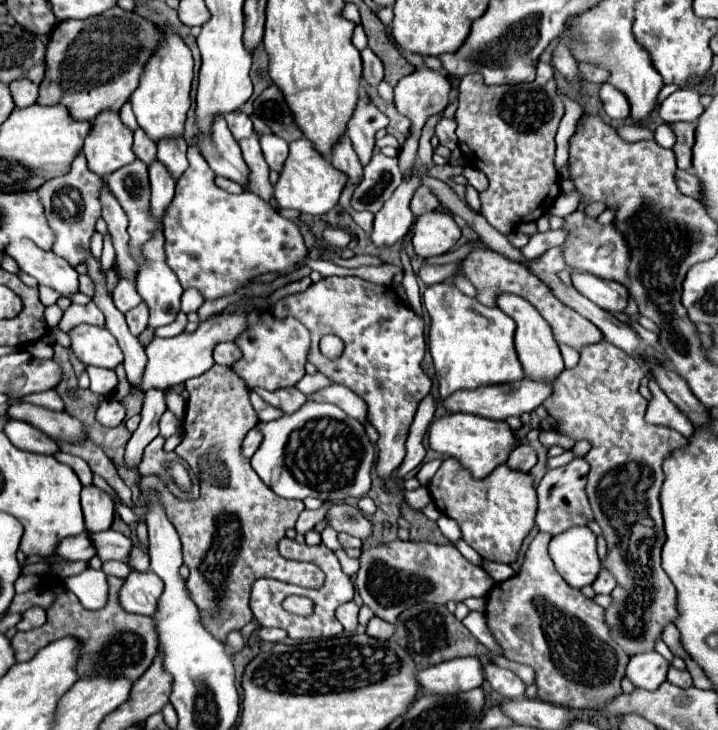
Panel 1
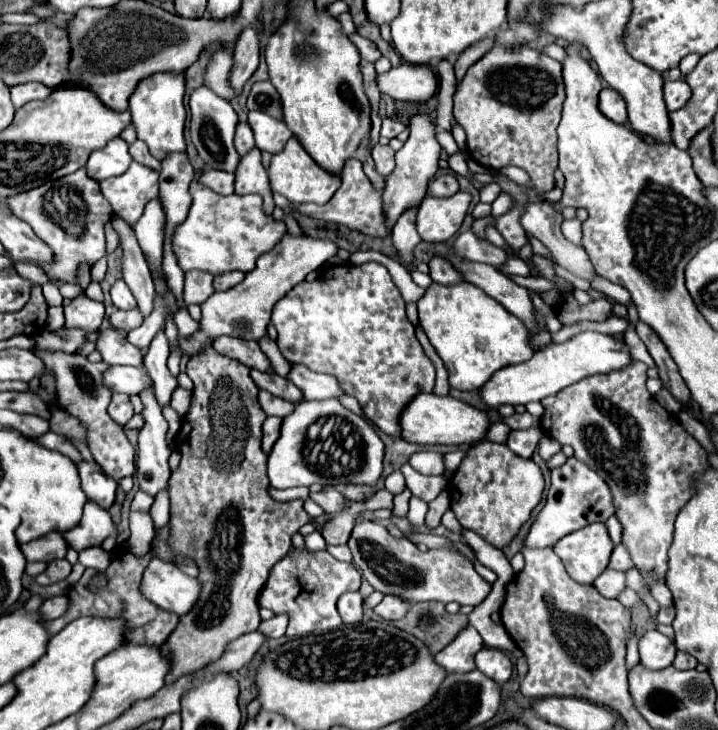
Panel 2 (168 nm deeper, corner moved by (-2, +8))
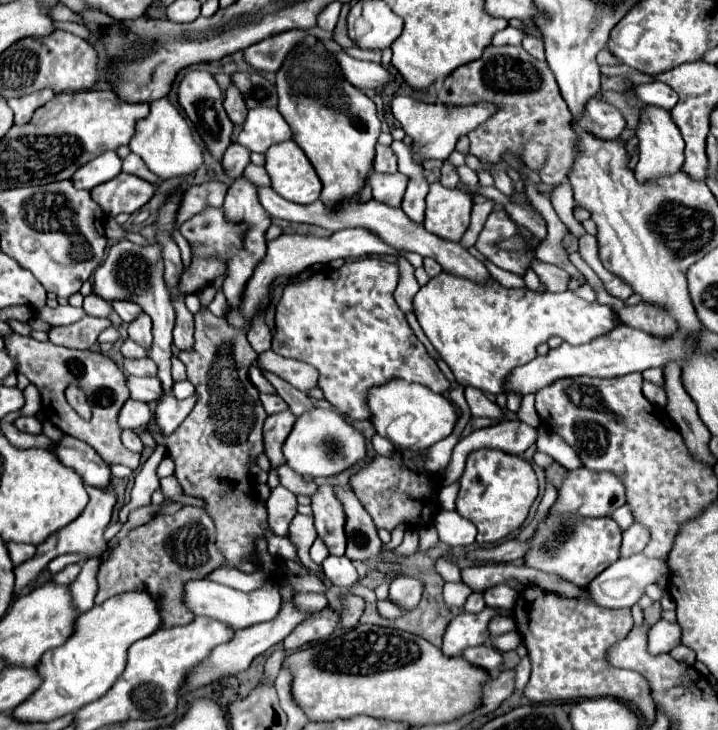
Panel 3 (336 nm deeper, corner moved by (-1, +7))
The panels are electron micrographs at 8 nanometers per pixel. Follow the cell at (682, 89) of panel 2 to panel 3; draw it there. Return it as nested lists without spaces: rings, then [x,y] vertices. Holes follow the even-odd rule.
[[[654,81],[654,83],[644,83],[636,87],[636,95],[640,101],[648,103],[648,105],[658,105],[666,111],[670,111],[676,103],[678,103],[678,93],[664,85],[662,81]]]

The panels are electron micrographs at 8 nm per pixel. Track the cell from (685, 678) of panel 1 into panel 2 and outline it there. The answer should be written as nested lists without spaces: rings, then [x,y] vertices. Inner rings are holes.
[[[677,652],[675,660],[673,660],[673,666],[681,668],[681,670],[691,670],[691,668],[697,666],[697,660],[691,654],[687,654],[687,652]]]

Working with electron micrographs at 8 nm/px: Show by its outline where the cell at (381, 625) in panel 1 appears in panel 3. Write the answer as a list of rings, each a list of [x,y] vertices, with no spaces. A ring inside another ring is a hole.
[[[396,577],[390,583],[390,591],[388,591],[388,599],[396,601],[396,605],[400,605],[404,611],[412,611],[422,595],[422,583],[414,577]]]

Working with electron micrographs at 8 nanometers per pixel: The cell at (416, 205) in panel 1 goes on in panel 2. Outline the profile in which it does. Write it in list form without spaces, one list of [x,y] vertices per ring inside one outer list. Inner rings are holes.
[[[443,174],[429,184],[429,192],[433,196],[453,196],[457,190],[459,190],[459,184],[453,174]]]

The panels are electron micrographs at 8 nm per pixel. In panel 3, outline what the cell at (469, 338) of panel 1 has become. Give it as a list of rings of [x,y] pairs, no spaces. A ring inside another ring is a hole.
[[[440,273],[438,277],[432,277],[424,287],[420,287],[414,297],[414,315],[418,317],[418,323],[424,329],[428,341],[452,369],[456,381],[462,387],[476,387],[494,395],[502,393],[502,385],[508,373],[514,367],[532,361],[536,357],[536,347],[548,341],[552,335],[558,335],[572,345],[582,345],[616,327],[614,311],[608,305],[588,303],[572,291],[536,293],[530,289],[506,289],[500,283],[478,285],[448,273]]]

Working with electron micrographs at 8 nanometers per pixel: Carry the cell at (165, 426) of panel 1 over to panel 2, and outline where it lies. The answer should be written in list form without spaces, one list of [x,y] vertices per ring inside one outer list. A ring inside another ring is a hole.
[[[181,386],[172,394],[170,405],[181,414],[181,417],[185,416],[185,412],[189,408],[189,398],[191,398],[191,392],[181,390]]]

